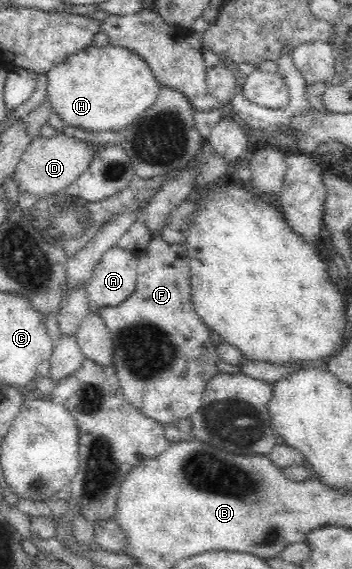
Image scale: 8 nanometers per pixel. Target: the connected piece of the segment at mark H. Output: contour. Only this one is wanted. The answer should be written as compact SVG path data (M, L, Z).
M107 45L90 46L68 57L62 64L47 72L46 99L67 126L88 133L114 131L122 133L158 98L160 83L138 53Z

